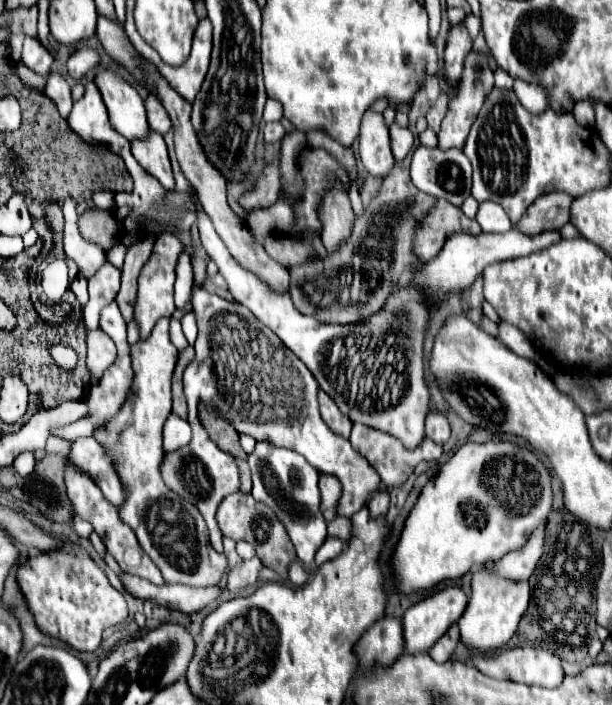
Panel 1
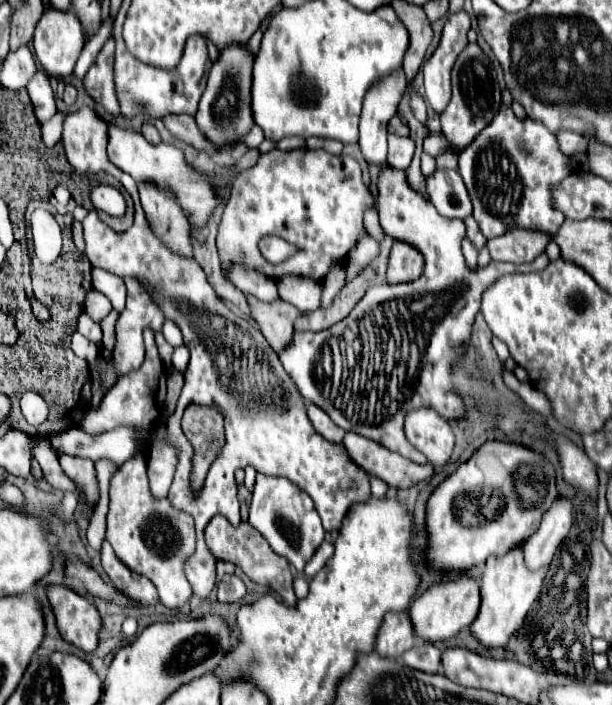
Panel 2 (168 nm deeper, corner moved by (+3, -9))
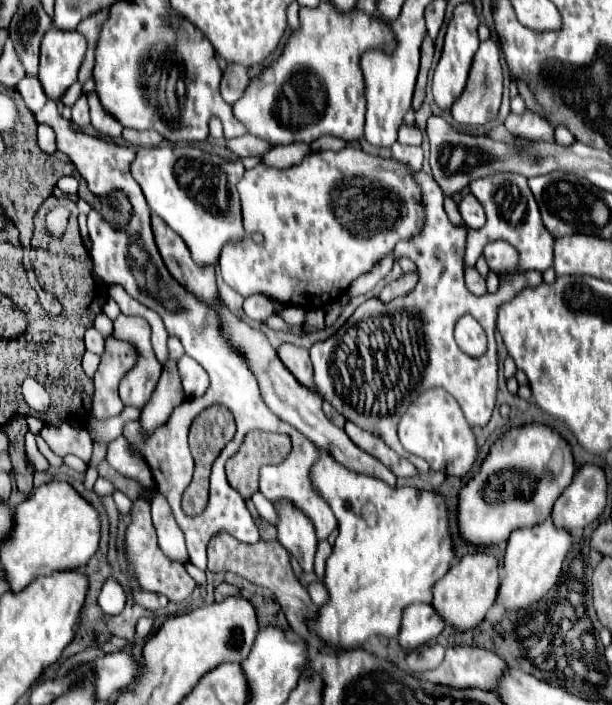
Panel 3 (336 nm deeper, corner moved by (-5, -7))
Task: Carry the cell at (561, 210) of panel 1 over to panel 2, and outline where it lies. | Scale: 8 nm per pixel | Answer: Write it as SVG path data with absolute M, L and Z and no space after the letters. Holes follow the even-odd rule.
M513 228L507 230L507 234L487 240L487 246L493 260L521 264L521 262L533 262L533 258L545 250L549 240L551 240L549 234L537 230Z

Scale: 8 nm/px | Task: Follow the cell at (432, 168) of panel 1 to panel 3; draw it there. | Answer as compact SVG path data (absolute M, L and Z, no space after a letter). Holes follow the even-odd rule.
M465 194L459 204L459 212L469 228L481 228L485 224L485 210L483 206L475 200L475 196Z

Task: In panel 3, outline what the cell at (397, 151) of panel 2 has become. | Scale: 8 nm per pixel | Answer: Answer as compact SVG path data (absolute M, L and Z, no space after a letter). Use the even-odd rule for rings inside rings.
M395 142L393 144L393 158L399 162L405 162L409 166L413 166L413 170L421 170L423 164L423 150L419 146L405 146Z

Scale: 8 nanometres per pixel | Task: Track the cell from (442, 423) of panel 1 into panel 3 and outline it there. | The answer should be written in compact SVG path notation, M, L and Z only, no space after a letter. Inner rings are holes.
M443 388L425 390L415 400L415 404L411 404L407 412L401 416L397 434L407 452L427 460L431 470L443 472L445 476L461 478L471 470L473 462L477 460L477 440L475 440L473 428L465 420L453 396Z

